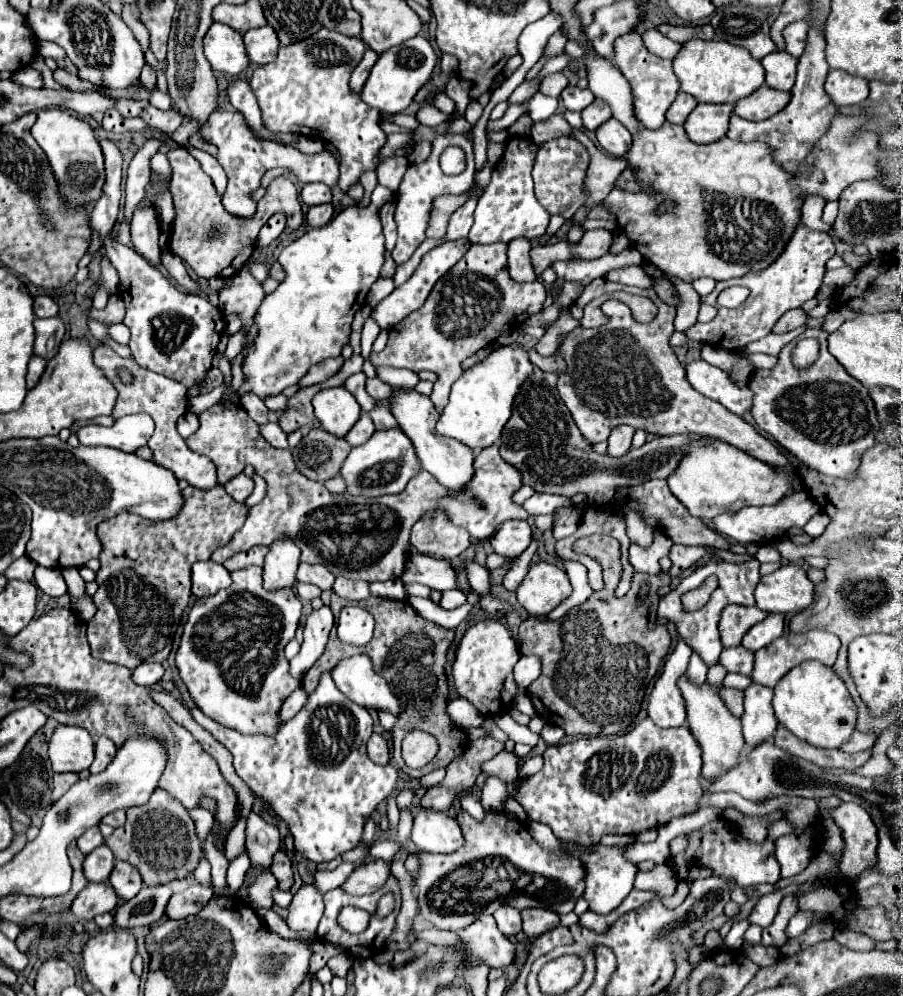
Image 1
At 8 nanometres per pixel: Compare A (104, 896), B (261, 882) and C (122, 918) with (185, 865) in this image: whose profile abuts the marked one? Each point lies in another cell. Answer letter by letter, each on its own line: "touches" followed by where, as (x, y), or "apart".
A: apart
B: apart
C: touches (154, 885)

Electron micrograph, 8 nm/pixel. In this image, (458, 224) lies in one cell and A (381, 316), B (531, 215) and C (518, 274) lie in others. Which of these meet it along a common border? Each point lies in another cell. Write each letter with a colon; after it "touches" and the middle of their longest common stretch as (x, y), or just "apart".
A: touches (458, 239)
B: touches (472, 214)
C: apart

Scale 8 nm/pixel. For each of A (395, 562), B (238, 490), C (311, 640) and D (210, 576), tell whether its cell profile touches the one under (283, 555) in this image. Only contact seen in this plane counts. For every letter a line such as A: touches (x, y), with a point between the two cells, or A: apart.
A: touches (292, 540)
B: apart
C: apart
D: apart

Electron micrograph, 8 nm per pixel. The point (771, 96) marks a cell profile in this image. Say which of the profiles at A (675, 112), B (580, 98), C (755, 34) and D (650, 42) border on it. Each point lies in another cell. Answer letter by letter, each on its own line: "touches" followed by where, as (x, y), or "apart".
A: apart
B: apart
C: apart
D: apart

